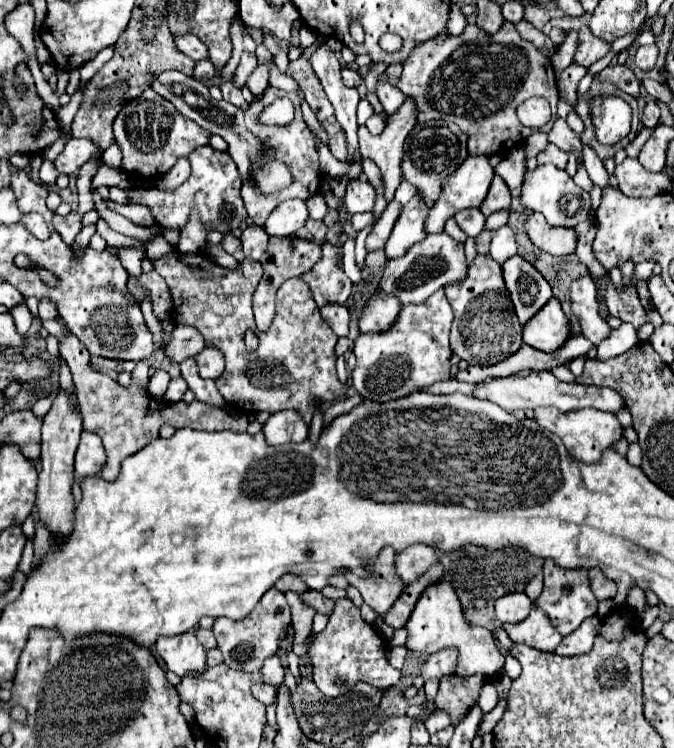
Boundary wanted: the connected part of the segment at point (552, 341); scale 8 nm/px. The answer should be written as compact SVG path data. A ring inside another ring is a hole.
M551 297L523 327L523 343L539 351L555 351L567 339L569 321L561 311L561 305Z

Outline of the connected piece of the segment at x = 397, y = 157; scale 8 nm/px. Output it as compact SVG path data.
M405 99L405 105L391 117L387 117L387 127L381 135L371 135L367 131L365 125L359 127L357 135L359 135L359 151L363 157L369 157L377 163L377 167L381 169L381 181L383 181L383 197L387 203L393 201L393 193L401 183L401 159L403 159L403 145L405 139L409 135L409 131L415 125L415 103L411 103L411 99Z

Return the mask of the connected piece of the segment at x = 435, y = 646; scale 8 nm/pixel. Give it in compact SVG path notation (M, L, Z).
M437 581L431 583L419 597L409 621L407 621L407 643L405 647L417 653L437 653L445 647L457 647L459 649L459 663L457 663L457 673L459 675L475 675L475 673L483 673L485 677L491 677L497 669L503 667L503 655L499 653L499 649L493 643L493 635L491 631L483 629L483 627L471 627L465 619L463 619L463 611L461 611L461 603L453 591L453 587L445 581Z

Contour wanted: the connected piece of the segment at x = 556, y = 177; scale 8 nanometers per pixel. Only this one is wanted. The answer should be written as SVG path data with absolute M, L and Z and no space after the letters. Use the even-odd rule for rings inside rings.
M539 165L535 171L529 171L525 175L523 183L523 193L521 201L525 207L531 211L539 211L545 215L549 225L559 225L559 227L577 227L581 221L587 221L591 215L591 197L587 191L577 187L573 179L567 175L567 171L557 169L553 165Z

